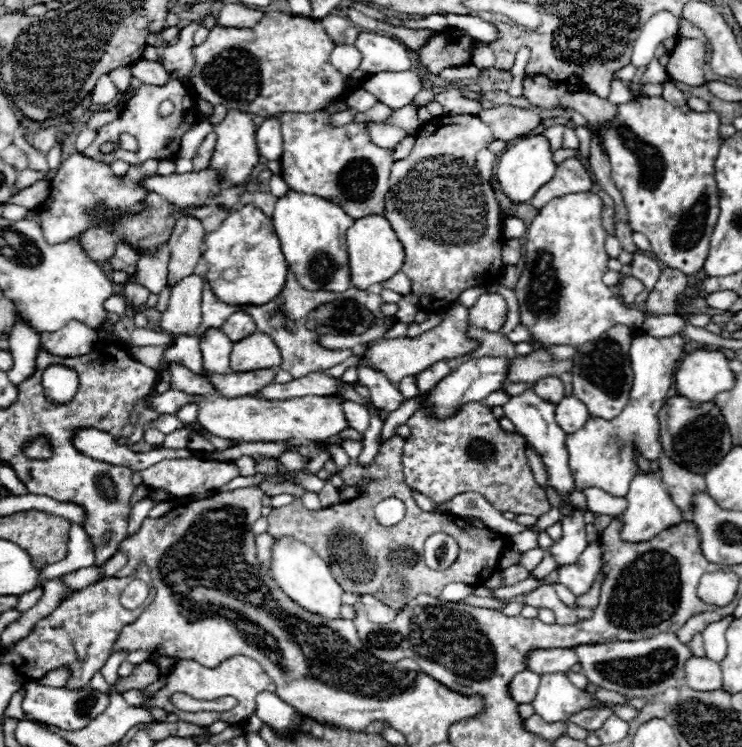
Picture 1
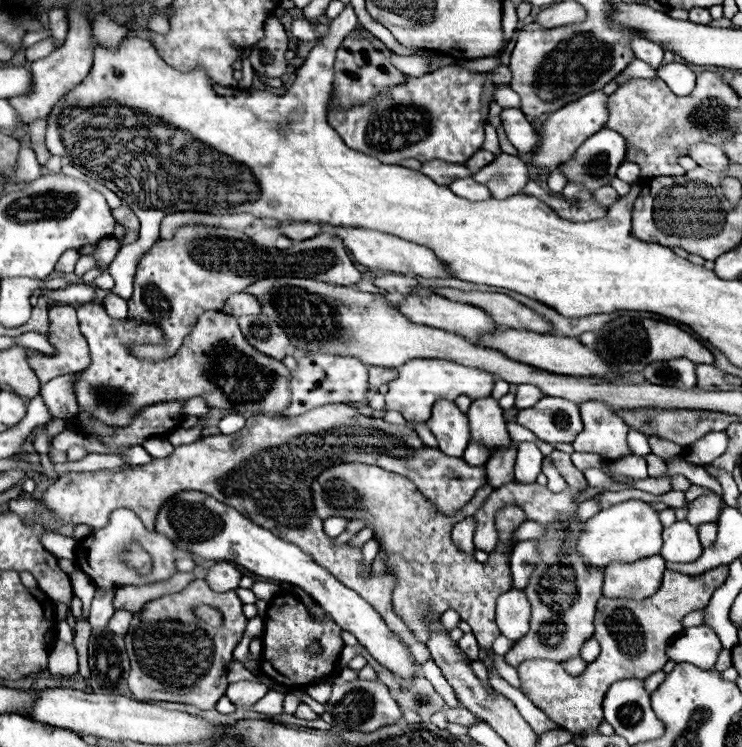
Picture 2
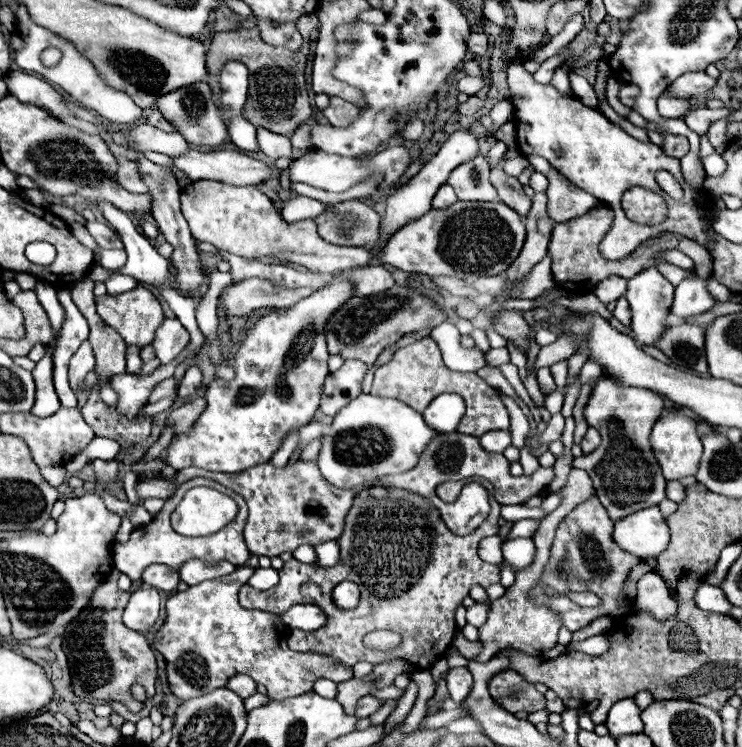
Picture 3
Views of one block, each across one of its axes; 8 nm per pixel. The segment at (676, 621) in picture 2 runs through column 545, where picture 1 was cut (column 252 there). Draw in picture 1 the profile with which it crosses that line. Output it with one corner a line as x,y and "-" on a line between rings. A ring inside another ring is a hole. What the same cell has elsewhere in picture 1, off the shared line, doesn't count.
228,658
218,668
204,668
194,660
186,660
186,662
178,662
170,670
170,674
166,676
166,684
158,692
154,692
154,696
146,702
146,706
148,708
164,708
166,712
174,712
180,720
188,720
188,722
194,722
194,724
200,724
200,726
210,726
216,720
222,720
222,722
228,722
228,724
240,724
250,714
254,714
256,696
260,692
264,692
264,690
274,692
276,684
264,672
264,668
258,662
250,660
250,658
-
182,666
186,666
186,668
196,666
198,670
180,670
-
176,692
184,692
184,694
188,694
188,696
192,696
196,700
216,700
216,698
222,698
222,696
232,696
232,698
238,700
238,704
228,712
184,712
184,710
178,710
176,706
172,706
168,696
162,698
162,695
169,695
170,698
-
170,706
172,706
172,710
170,710

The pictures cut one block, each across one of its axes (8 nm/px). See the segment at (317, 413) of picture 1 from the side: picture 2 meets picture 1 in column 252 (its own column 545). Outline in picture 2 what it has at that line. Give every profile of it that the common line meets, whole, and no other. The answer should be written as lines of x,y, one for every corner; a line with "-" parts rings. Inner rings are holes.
544,396
536,406
518,412
516,422
536,434
542,442
570,442
584,424
578,414
578,404
563,398

